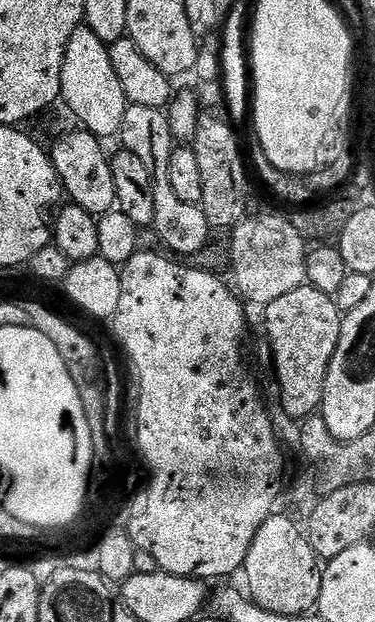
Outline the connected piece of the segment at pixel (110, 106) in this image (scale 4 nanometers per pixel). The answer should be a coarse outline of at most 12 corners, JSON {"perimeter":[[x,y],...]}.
{"perimeter":[[87,27],[67,43],[61,101],[82,130],[120,134],[127,108],[109,46]]}

